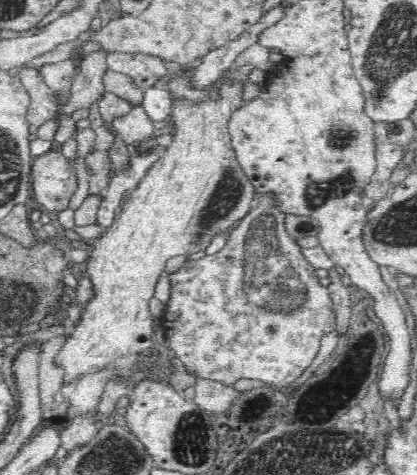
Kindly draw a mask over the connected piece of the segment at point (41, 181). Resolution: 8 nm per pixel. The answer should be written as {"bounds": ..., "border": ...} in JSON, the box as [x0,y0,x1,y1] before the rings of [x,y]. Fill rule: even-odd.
{"bounds":[31,151,76,215],"border":[[[46,151],[38,157],[33,157],[31,161],[31,199],[35,205],[41,206],[51,215],[60,212],[68,207],[69,199],[76,189],[76,174],[68,170],[68,163],[60,152]]]}

